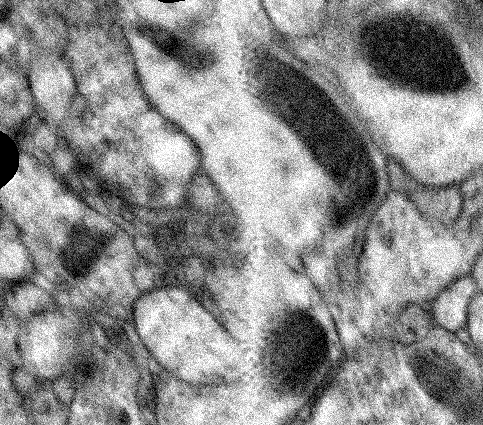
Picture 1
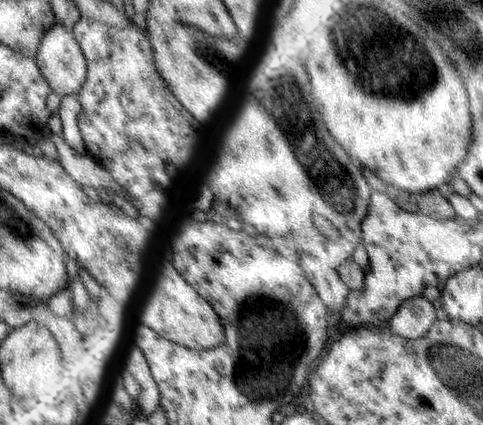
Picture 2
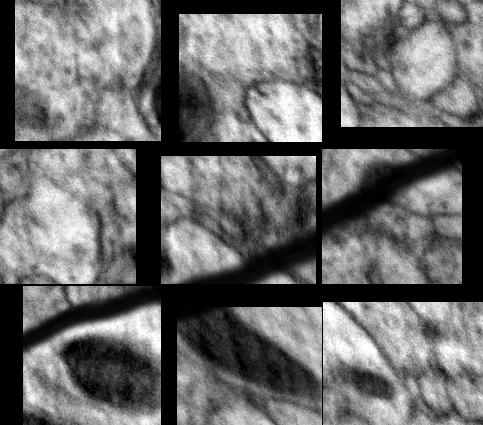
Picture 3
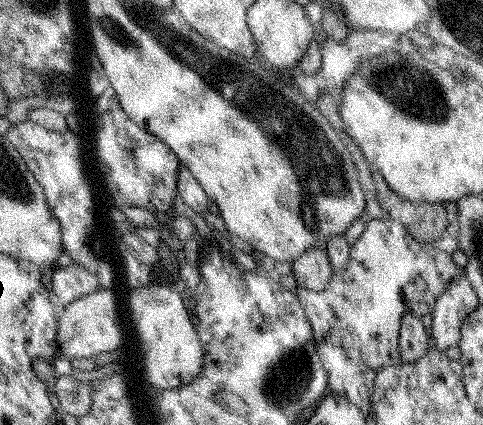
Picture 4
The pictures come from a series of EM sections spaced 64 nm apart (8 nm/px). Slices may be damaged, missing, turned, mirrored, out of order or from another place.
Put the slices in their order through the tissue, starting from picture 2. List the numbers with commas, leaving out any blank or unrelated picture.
2, 1, 3, 4

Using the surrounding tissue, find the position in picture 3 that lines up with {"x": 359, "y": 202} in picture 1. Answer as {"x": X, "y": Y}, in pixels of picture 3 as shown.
{"x": 117, "y": 275}

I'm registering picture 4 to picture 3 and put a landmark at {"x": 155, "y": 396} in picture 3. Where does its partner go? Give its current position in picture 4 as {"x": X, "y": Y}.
{"x": 361, "y": 56}

